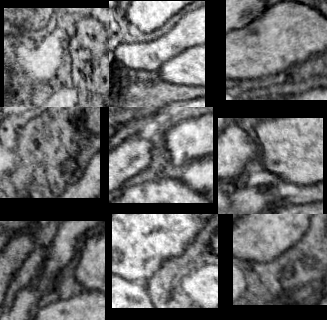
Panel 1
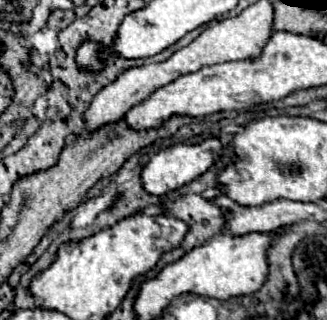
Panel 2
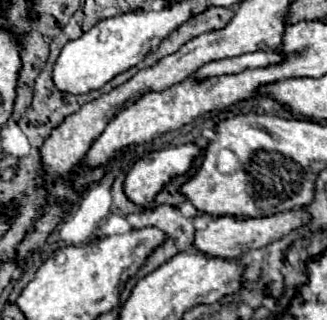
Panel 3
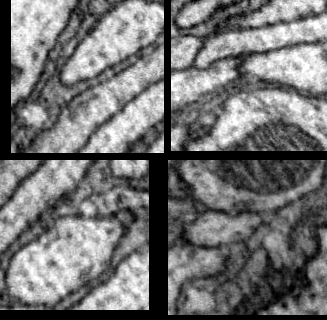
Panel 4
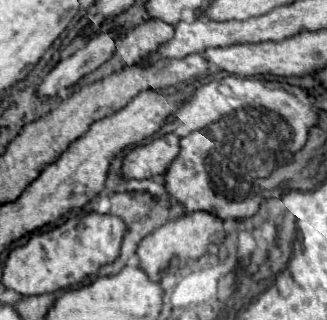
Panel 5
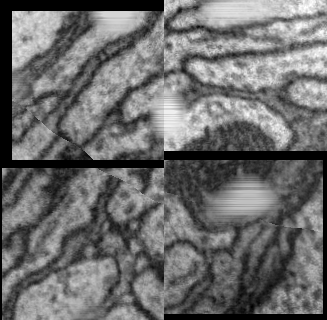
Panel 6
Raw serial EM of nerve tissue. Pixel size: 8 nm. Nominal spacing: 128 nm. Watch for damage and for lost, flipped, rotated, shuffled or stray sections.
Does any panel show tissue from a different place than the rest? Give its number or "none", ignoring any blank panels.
none

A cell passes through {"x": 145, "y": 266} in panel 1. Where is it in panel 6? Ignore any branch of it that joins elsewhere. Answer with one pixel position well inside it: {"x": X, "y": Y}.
{"x": 42, "y": 309}

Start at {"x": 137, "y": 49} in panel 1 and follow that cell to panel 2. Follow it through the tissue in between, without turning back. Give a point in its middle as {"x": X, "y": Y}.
{"x": 235, "y": 40}

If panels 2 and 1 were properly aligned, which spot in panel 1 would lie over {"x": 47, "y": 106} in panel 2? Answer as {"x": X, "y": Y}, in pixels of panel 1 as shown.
{"x": 57, "y": 104}

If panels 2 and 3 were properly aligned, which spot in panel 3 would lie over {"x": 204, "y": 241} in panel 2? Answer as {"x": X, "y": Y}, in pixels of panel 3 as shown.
{"x": 203, "y": 242}

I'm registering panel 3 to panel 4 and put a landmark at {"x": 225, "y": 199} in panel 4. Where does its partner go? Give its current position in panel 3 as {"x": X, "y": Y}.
{"x": 206, "y": 224}

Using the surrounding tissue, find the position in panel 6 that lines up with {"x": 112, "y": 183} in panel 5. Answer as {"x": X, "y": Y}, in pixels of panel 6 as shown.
{"x": 114, "y": 213}

